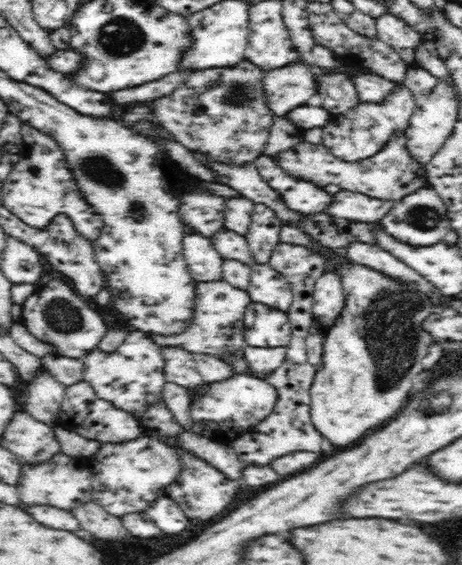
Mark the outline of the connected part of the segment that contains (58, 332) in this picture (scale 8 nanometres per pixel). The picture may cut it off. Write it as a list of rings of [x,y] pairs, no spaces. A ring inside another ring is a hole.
[[[57,278],[44,284],[22,303],[21,323],[39,341],[50,343],[56,353],[62,357],[81,359],[87,357],[91,349],[97,347],[101,337],[107,333],[105,321],[93,311],[93,308],[83,297],[71,289],[65,281]]]

